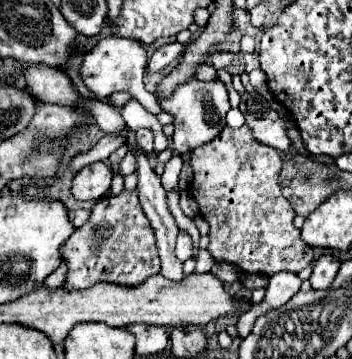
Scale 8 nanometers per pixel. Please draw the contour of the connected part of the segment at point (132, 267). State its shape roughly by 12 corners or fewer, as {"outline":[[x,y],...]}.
{"outline":[[137,192],[109,194],[65,240],[65,288],[161,270]]}

